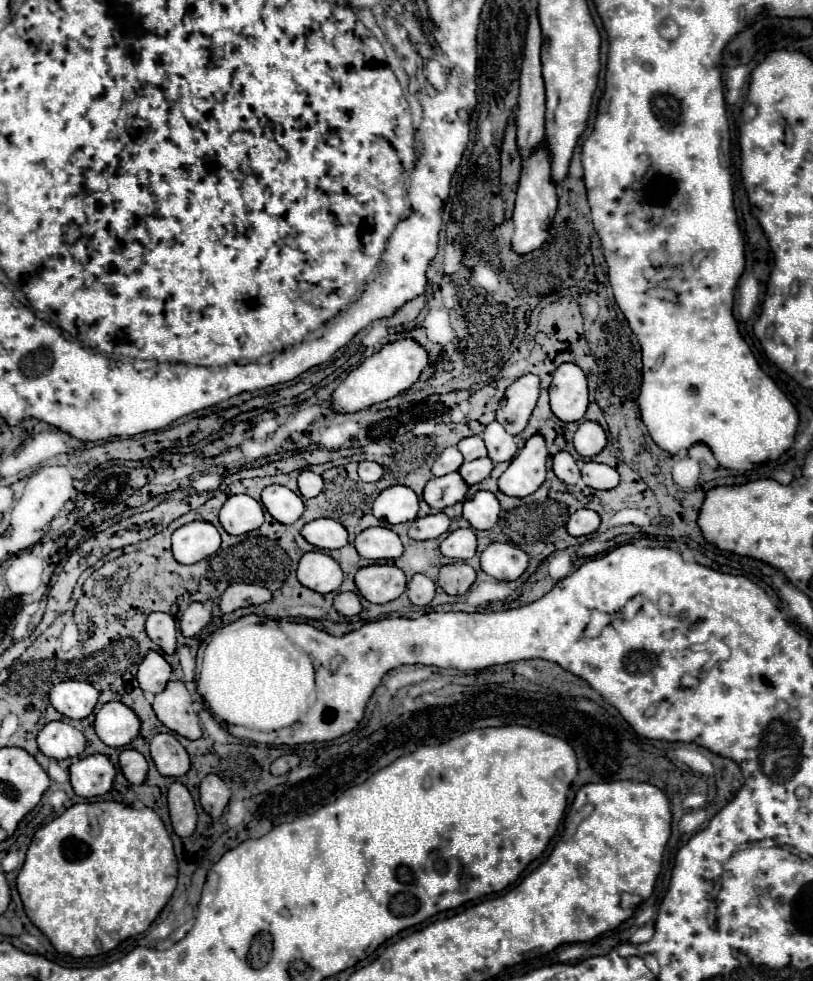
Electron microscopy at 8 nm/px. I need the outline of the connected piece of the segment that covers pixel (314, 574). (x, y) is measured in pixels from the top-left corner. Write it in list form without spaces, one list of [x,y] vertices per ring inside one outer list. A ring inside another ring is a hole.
[[[306,552],[298,564],[298,580],[306,588],[330,594],[336,592],[342,584],[342,570],[334,558],[324,552]]]

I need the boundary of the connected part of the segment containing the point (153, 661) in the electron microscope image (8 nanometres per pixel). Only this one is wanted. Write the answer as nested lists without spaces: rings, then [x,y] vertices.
[[[148,652],[138,666],[138,682],[146,694],[160,694],[172,676],[172,668],[158,652]]]

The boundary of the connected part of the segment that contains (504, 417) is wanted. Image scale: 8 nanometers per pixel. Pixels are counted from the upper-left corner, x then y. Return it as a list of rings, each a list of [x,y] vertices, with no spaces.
[[[524,374],[508,386],[496,410],[496,420],[506,428],[506,432],[520,434],[526,428],[538,400],[538,392],[540,380],[534,374]]]

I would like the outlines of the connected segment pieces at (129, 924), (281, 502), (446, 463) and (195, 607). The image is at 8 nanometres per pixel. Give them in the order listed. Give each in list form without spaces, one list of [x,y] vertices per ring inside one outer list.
[[[120,802],[74,804],[42,826],[28,846],[16,888],[30,922],[42,930],[52,946],[74,958],[114,950],[122,940],[144,932],[160,914],[176,888],[178,862],[164,822],[152,808],[134,808]]]
[[[286,486],[264,488],[262,504],[270,512],[270,516],[280,524],[294,524],[304,512],[302,498],[292,490],[288,490]]]
[[[450,446],[450,448],[446,448],[446,450],[436,458],[436,462],[434,462],[434,466],[432,466],[432,474],[434,474],[434,476],[446,476],[446,474],[450,474],[450,472],[456,472],[456,470],[462,466],[462,462],[464,462],[464,458],[462,458],[462,454],[458,452],[458,448],[456,448],[456,446]]]
[[[194,602],[194,604],[190,604],[190,606],[186,608],[186,612],[182,614],[182,618],[180,618],[180,630],[182,630],[182,634],[188,636],[188,638],[190,638],[190,636],[196,636],[196,634],[210,622],[210,618],[212,618],[210,610],[206,610],[204,604]]]

